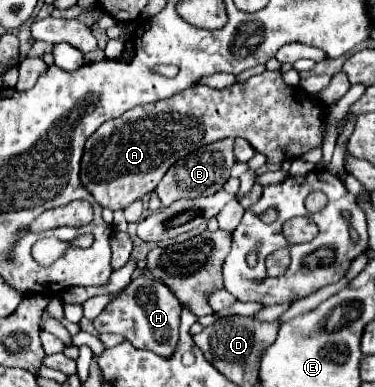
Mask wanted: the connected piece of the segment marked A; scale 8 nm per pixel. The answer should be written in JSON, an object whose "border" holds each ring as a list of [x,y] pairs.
{"border":[[[265,71],[261,75],[247,79],[245,83],[235,83],[225,89],[195,85],[175,97],[151,105],[135,107],[119,119],[105,121],[85,143],[85,151],[81,159],[81,183],[87,187],[89,193],[93,193],[95,201],[101,207],[117,211],[117,209],[125,209],[131,201],[151,193],[157,187],[157,183],[163,179],[167,169],[175,165],[175,161],[183,159],[185,155],[193,153],[195,149],[207,143],[225,137],[243,137],[253,145],[255,151],[267,157],[267,163],[283,163],[297,159],[315,147],[321,147],[327,133],[327,125],[329,125],[327,107],[319,101],[319,97],[307,93],[303,87],[285,85],[279,71]]]}

